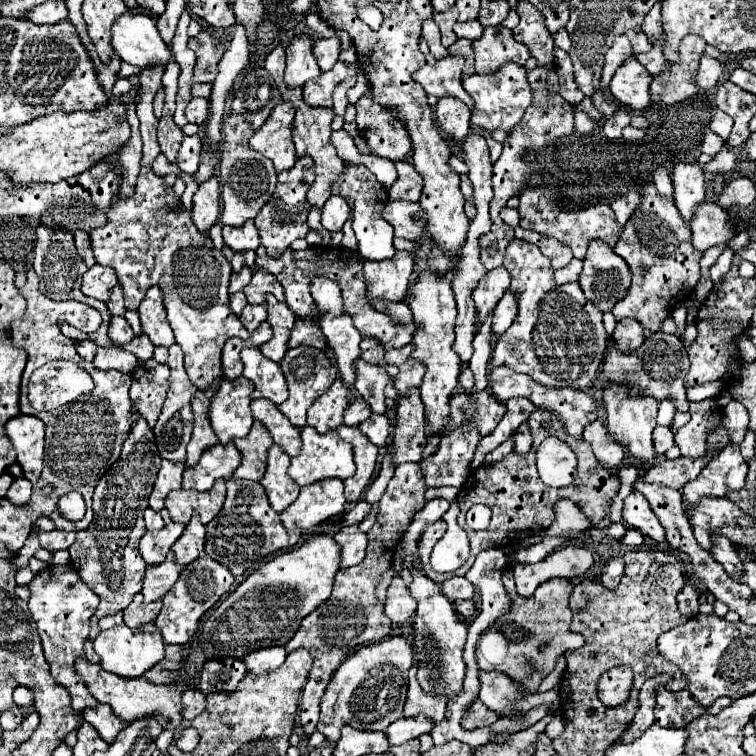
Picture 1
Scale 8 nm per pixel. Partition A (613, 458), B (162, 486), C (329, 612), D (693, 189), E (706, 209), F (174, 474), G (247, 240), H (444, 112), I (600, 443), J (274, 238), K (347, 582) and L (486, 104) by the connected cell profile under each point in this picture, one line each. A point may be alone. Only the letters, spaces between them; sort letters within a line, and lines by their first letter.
A I
B F
C K
D
E
G
H
J
L

